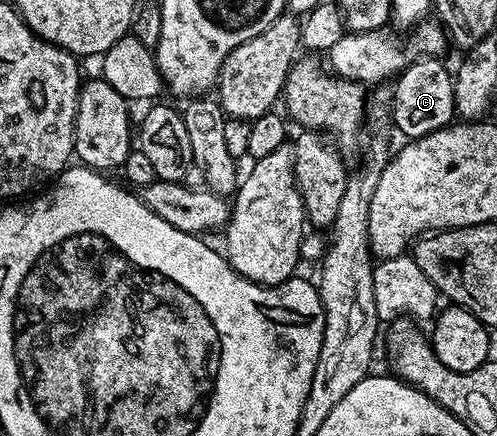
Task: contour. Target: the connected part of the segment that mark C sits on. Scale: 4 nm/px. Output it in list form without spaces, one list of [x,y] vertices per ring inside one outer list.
[[[424,56],[411,61],[402,72],[398,73],[395,84],[395,97],[389,103],[389,116],[393,128],[403,135],[403,138],[416,140],[425,134],[433,134],[447,127],[456,119],[455,82],[452,69],[443,65],[442,59]]]

